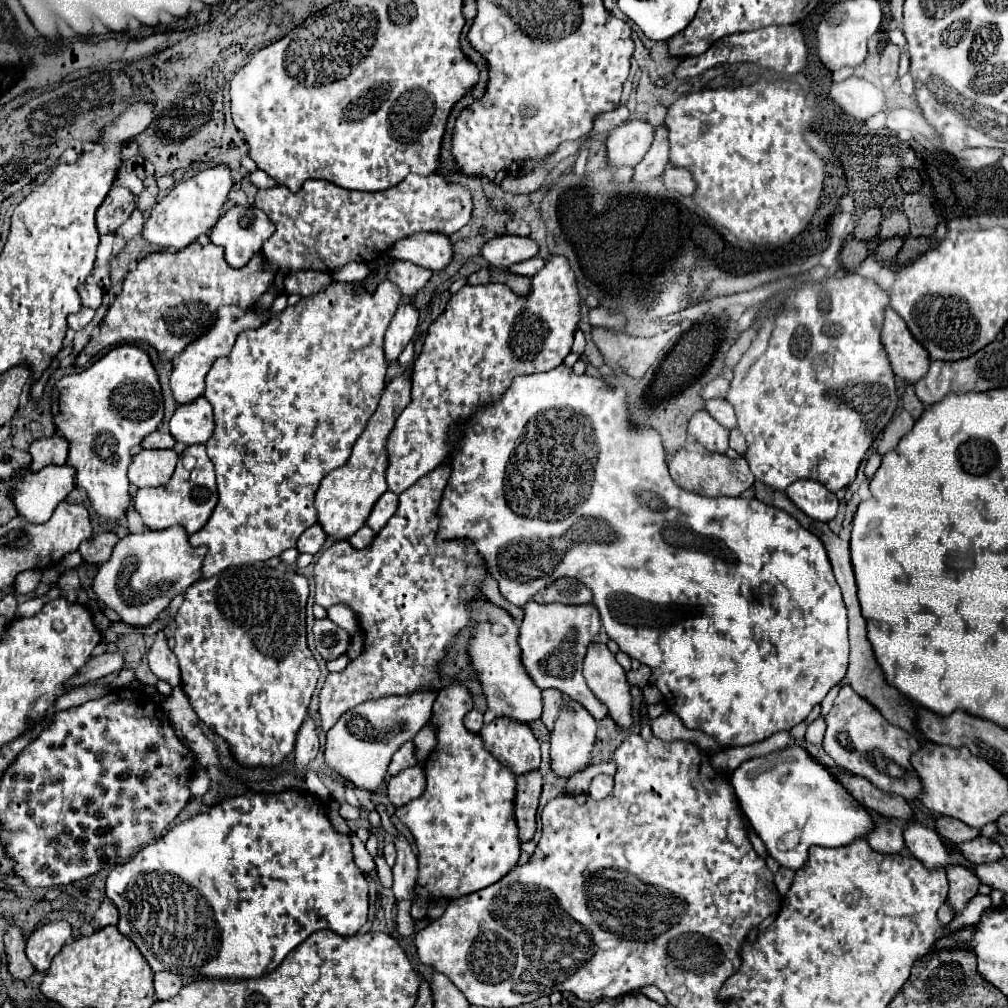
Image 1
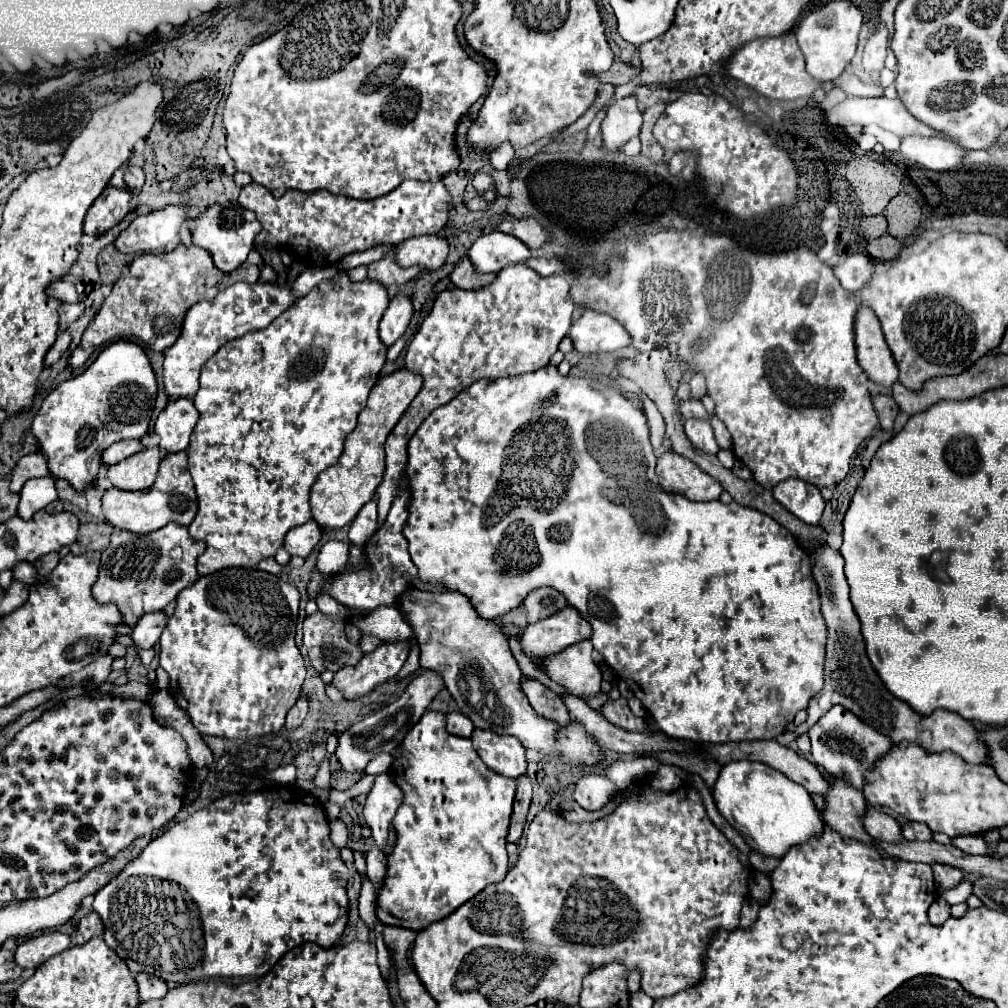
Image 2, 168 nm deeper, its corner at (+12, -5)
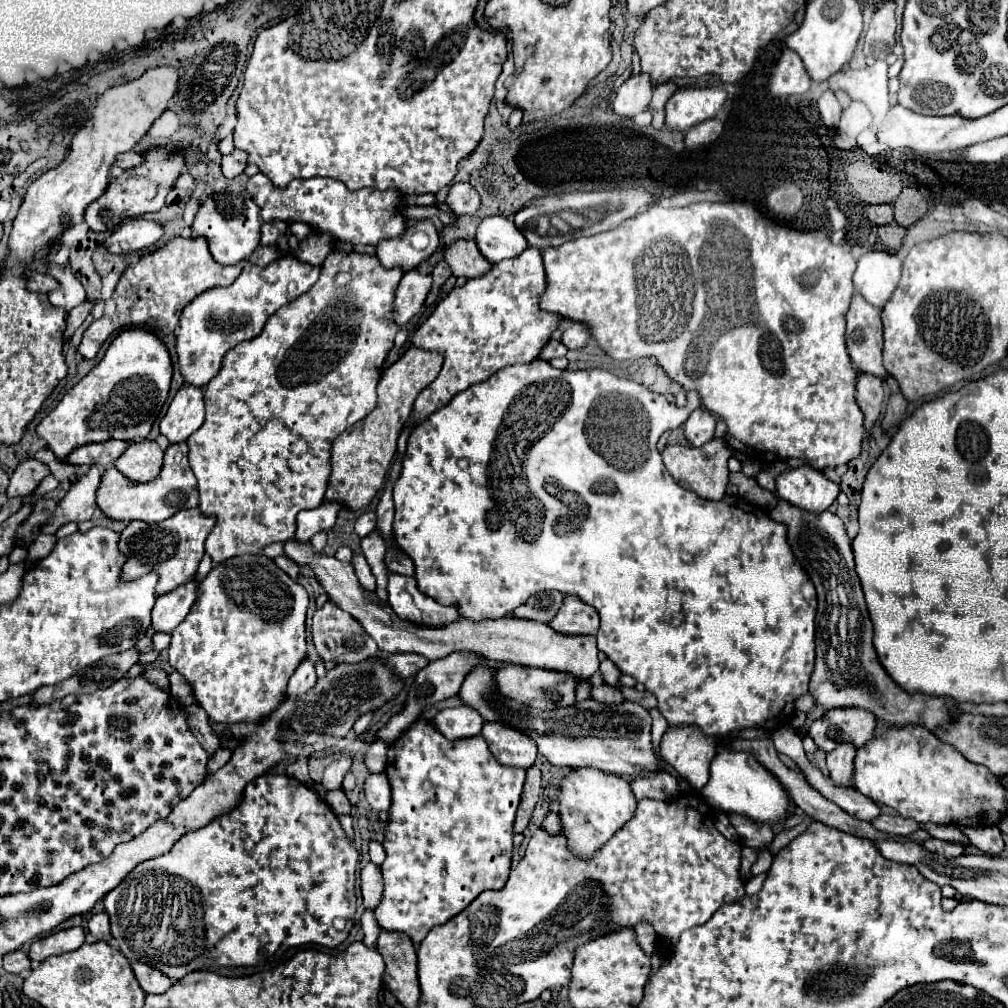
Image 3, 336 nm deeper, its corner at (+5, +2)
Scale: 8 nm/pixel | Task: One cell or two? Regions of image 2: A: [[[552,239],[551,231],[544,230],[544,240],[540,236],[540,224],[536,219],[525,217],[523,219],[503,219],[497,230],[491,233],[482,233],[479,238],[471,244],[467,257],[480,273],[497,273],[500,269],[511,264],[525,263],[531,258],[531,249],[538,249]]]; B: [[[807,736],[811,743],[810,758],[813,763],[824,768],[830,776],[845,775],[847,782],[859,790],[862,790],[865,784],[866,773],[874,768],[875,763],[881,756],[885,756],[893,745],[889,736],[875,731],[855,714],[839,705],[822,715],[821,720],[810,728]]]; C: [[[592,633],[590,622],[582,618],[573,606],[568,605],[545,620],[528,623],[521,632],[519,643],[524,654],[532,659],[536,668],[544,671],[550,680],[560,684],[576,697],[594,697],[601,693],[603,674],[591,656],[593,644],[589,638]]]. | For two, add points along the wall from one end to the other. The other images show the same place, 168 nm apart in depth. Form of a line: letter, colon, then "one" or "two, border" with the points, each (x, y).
A: two, border (497, 230), (515, 235), (530, 249)
B: one
C: two, border (588, 639), (581, 639), (534, 662)

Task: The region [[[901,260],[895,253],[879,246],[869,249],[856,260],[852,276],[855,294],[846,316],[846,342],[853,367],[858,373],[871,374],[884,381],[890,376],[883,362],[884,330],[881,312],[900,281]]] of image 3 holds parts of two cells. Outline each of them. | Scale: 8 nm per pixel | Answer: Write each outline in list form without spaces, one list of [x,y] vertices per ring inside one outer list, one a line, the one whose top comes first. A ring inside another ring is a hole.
[[[876,247],[856,260],[852,283],[856,294],[882,309],[900,281],[901,260],[895,253]]]
[[[854,294],[846,316],[846,342],[849,358],[858,373],[887,380],[889,373],[883,362],[884,330],[882,309]]]

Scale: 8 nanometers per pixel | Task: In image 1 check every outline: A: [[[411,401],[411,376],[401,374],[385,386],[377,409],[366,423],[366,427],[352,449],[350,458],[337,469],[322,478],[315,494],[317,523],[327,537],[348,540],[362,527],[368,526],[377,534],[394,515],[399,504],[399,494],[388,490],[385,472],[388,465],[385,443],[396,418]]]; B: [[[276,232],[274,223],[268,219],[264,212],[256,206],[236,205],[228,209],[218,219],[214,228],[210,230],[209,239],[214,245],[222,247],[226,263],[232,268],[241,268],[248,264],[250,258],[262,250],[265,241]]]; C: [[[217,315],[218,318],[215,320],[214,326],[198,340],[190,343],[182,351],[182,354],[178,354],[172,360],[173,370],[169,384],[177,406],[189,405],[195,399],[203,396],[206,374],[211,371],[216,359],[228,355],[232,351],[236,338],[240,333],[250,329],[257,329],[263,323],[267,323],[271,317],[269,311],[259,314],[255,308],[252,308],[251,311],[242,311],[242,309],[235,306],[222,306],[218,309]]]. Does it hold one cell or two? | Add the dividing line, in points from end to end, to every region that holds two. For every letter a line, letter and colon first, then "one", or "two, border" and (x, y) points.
A: two, border (387, 490), (373, 504), (367, 517), (366, 525)
B: one
C: one

